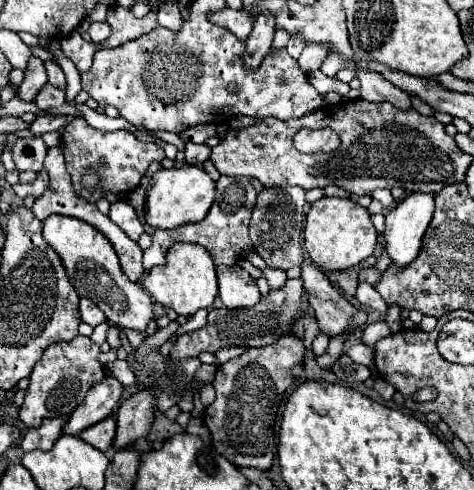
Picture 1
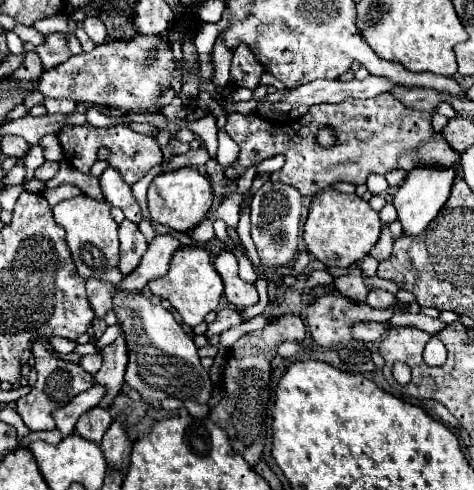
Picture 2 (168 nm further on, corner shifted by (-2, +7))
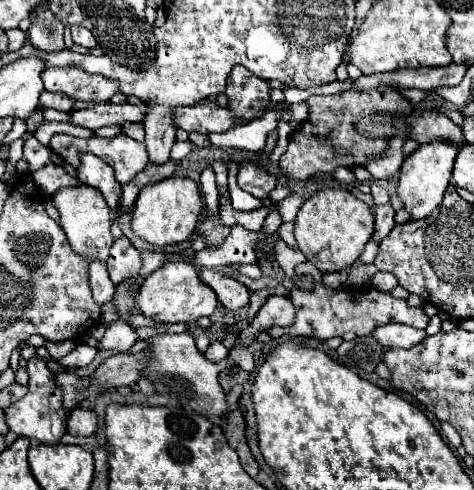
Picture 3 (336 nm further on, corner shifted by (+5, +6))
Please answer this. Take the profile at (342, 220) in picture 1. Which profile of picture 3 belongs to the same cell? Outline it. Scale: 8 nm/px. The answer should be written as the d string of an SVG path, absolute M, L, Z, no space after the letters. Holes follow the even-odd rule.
M323 189L313 193L299 209L295 219L295 241L307 261L311 261L321 273L343 271L351 267L365 249L365 243L373 235L375 217L367 203L357 199L347 189Z

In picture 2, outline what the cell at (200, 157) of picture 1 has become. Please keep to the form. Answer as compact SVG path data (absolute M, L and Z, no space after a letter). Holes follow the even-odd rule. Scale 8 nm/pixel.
M204 146L196 148L196 150L188 150L186 154L178 154L178 156L172 156L168 162L164 162L164 168L166 170L176 170L180 166L192 166L192 168L200 168L204 166L206 162L210 160L210 154Z

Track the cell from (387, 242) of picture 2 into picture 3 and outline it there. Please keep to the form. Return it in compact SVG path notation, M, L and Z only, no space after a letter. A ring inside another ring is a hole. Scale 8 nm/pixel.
M385 203L381 207L375 209L375 239L381 241L393 227L395 227L395 209L391 207L391 203Z

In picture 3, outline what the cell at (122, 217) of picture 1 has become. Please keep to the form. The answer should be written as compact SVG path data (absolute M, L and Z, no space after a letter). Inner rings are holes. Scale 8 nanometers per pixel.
M83 153L81 163L77 167L77 179L85 185L97 187L103 193L107 205L113 211L117 211L117 197L121 197L121 185L117 185L113 177L113 169L105 161L89 153Z

